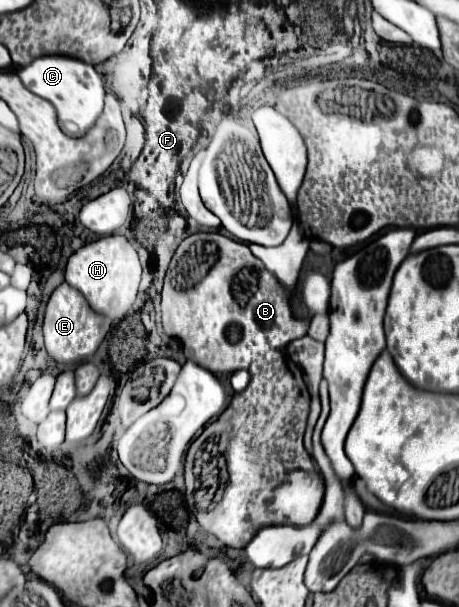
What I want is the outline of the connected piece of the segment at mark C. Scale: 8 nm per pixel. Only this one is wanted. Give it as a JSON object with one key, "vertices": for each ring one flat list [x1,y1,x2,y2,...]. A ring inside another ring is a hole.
{"vertices":[[40,56,32,64,20,68,18,76,30,92,52,102,58,112,62,130,70,136,84,136,102,114,106,90,100,74,94,70,92,64,80,62,70,56]]}

